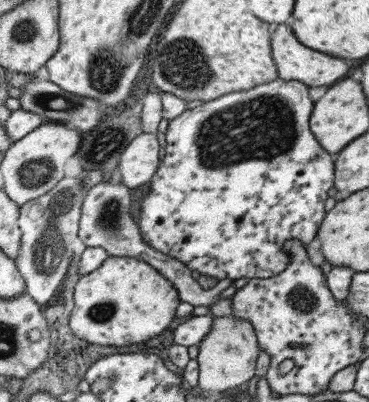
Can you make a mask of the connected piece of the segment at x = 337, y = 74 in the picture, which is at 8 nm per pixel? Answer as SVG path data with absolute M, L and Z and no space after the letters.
M287 22L277 24L275 30L271 32L271 58L279 79L287 81L299 80L299 82L303 82L308 87L329 86L337 78L341 78L341 76L347 74L349 66L347 66L345 60L331 58L331 56L325 56L321 52L313 52L311 48L305 48L305 45L301 46L285 24Z

